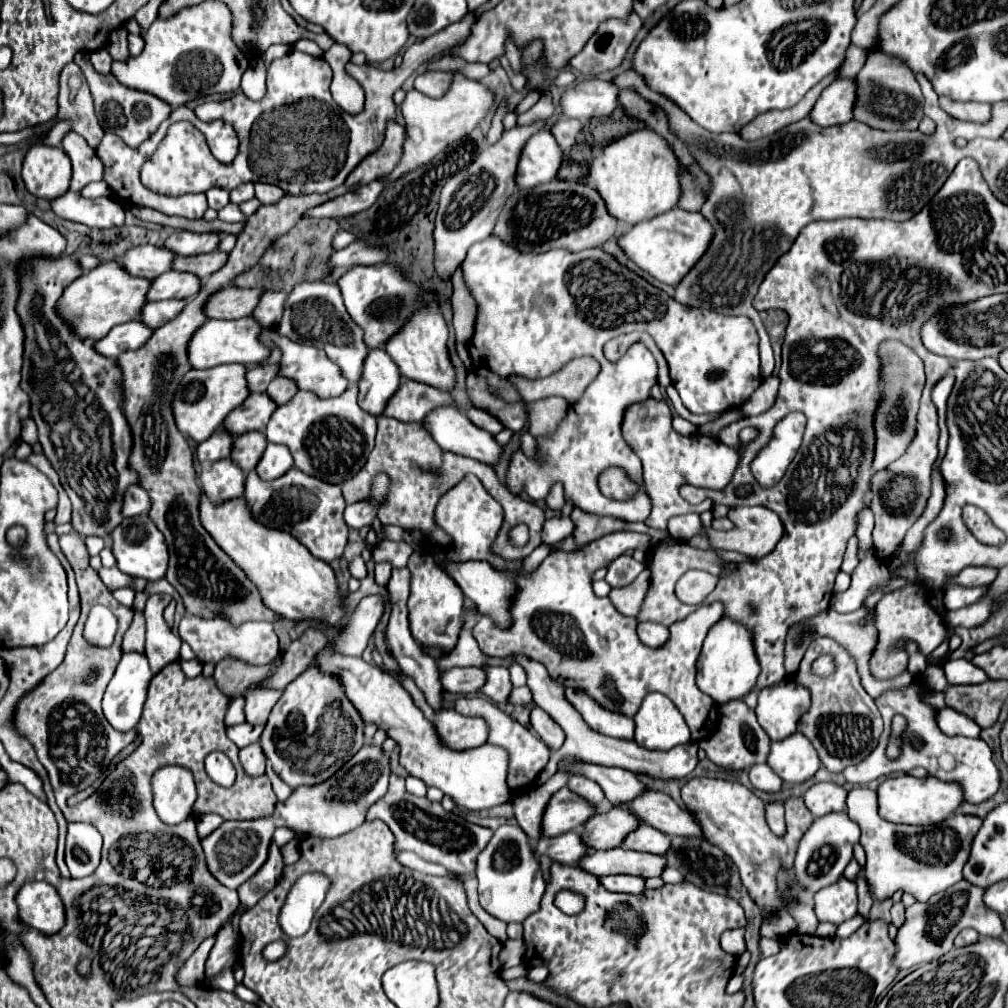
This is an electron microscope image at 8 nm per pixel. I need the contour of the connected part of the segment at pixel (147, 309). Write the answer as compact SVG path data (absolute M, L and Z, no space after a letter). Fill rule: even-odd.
M167 300L167 302L147 302L141 308L141 316L139 320L149 326L149 328L159 328L161 324L165 324L167 320L173 320L183 308L185 308L187 300Z

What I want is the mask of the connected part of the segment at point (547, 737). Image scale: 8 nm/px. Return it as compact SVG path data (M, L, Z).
M535 706L531 710L531 726L551 750L559 750L563 746L563 742L565 742L563 730L551 716L547 716L547 712L543 712L543 708Z

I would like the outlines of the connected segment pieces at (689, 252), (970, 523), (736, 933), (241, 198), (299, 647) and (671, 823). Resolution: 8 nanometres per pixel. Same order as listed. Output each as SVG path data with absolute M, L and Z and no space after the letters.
M673 208L651 220L643 220L617 238L619 248L629 260L633 260L655 280L671 286L675 286L695 266L695 260L699 260L699 256L703 256L707 250L707 242L711 242L711 224L707 224L699 212L683 212L681 208Z
M967 506L963 508L963 522L969 528L969 532L983 544L1001 544L1001 532L987 520L987 514L979 508Z
M733 928L725 930L721 936L721 948L731 954L743 954L745 952L745 940L743 940L745 928Z
M249 182L249 184L241 184L241 186L237 186L237 188L231 190L229 202L241 204L241 202L245 202L245 200L251 200L251 198L255 196L253 192L255 192L255 190L253 190L253 184L251 184L251 182Z
M307 630L301 638L291 642L291 646L285 652L283 666L279 668L279 672L267 684L271 684L273 688L285 688L303 670L307 670L311 666L311 660L315 656L315 652L319 652L319 648L327 640L329 638L327 638L325 632L321 632L321 630Z
M641 792L627 804L627 808L637 816L639 822L653 826L667 836L703 836L693 814L679 808L673 798L663 792Z

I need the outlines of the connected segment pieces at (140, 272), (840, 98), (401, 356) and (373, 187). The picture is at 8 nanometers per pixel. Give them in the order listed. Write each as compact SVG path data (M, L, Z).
M137 246L127 250L117 262L131 274L139 278L153 280L155 276L171 270L171 260L175 254L157 246Z
M837 80L827 86L815 106L809 112L811 122L817 126L837 126L851 120L851 108L855 104L855 82L849 80Z
M435 302L429 306L417 308L411 318L395 332L383 346L393 362L399 366L403 376L411 376L411 380L423 380L423 384L431 384L441 390L449 390L455 384L455 370L447 352L447 326Z
M375 180L369 184L363 184L343 196L337 196L333 200L327 200L325 204L319 204L315 208L309 208L303 216L305 218L347 218L355 212L363 212L375 204L379 198L379 192L383 190L383 182Z

